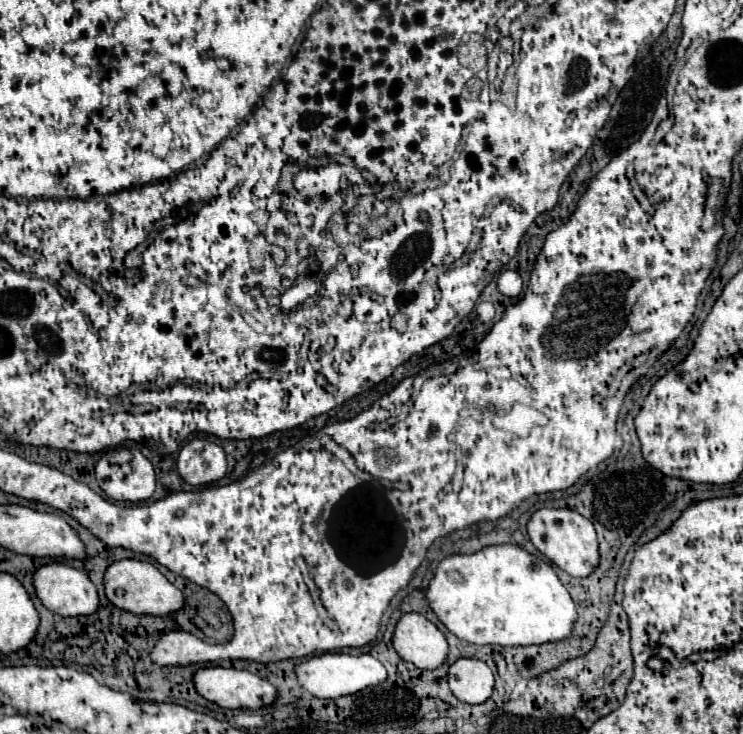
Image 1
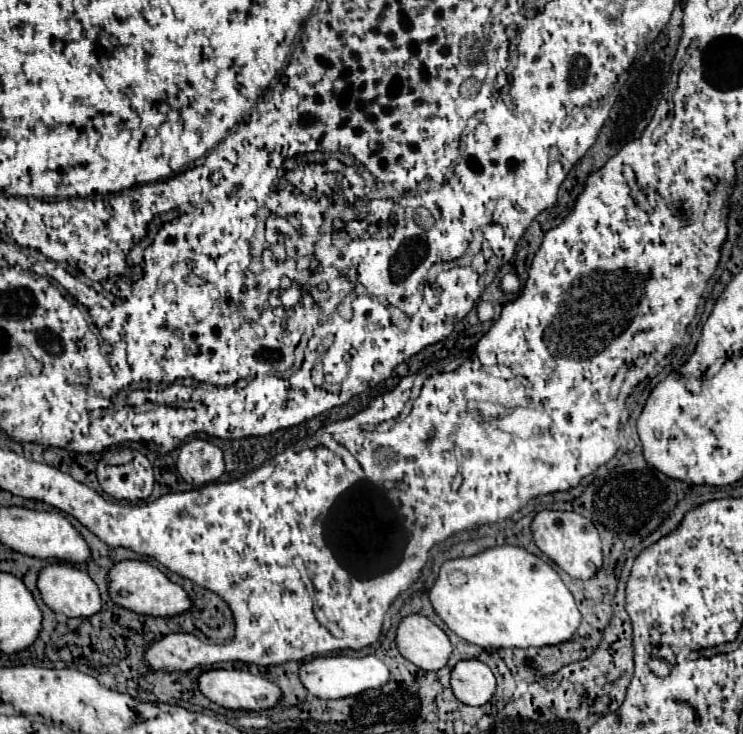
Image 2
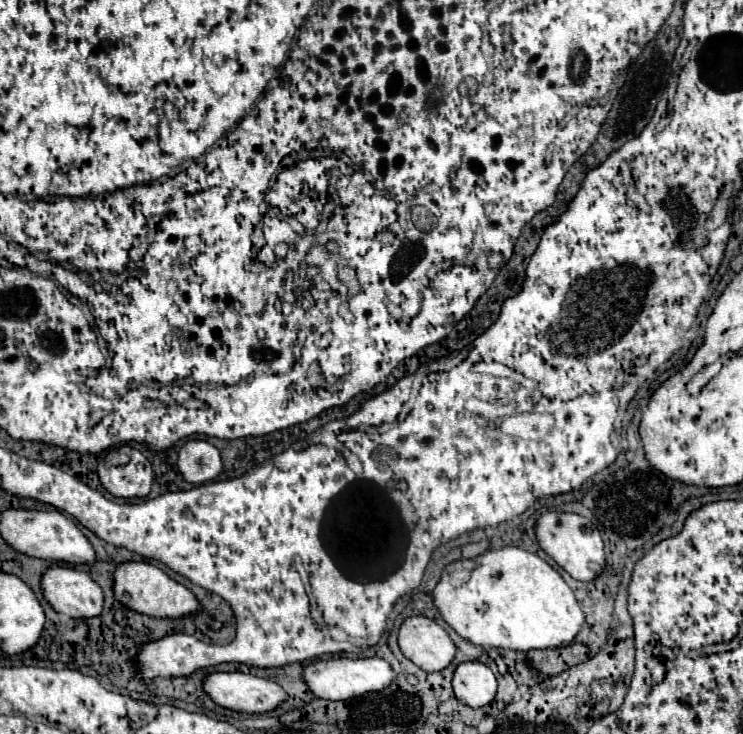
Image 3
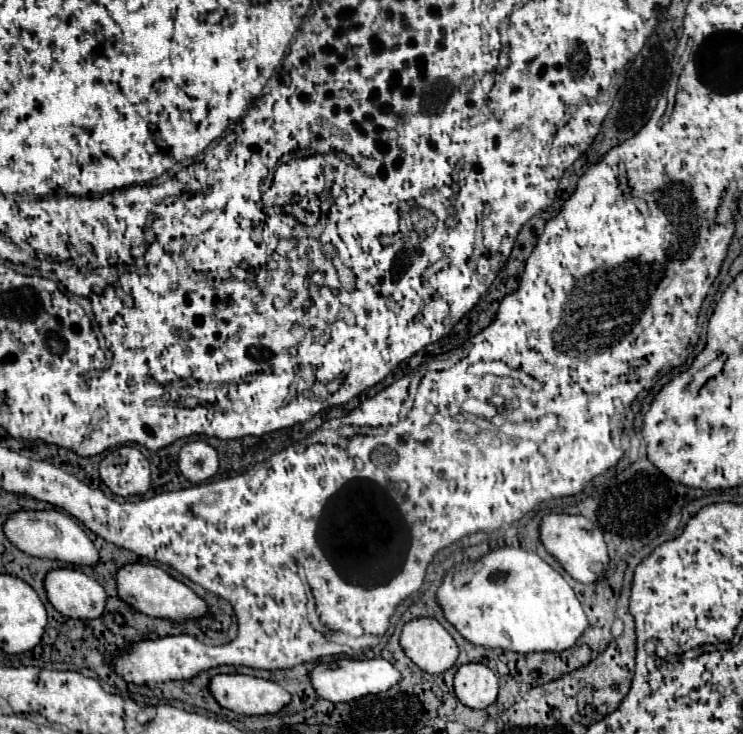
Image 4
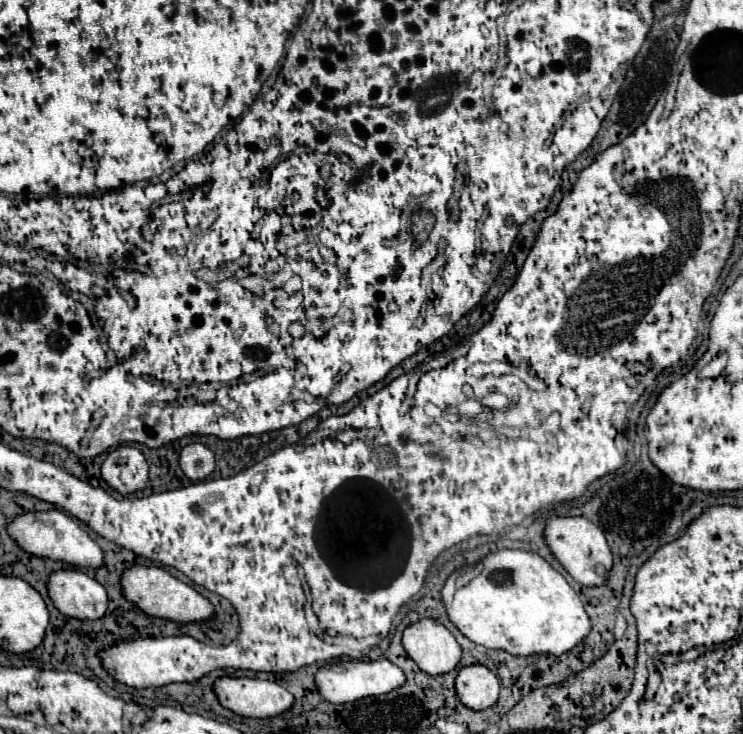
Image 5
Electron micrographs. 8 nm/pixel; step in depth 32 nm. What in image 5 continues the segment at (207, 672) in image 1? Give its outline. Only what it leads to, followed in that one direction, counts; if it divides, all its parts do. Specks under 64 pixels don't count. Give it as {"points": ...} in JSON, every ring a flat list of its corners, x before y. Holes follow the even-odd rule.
{"points":[[248,676,216,678,214,692,224,708,248,718,276,716,294,704,294,696,284,686]]}

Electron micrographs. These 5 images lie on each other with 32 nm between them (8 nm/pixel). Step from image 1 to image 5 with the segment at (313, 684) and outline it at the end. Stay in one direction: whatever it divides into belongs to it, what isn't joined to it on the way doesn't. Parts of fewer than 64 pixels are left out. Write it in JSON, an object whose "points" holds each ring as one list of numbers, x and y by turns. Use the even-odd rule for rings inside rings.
{"points":[[386,658,370,660,370,662,340,660,336,664,320,666,318,672,316,672,316,688,320,688,320,696,324,696,324,700,334,702,334,704,354,702,354,700,360,700,364,696,386,694,386,692,402,686,404,680,406,680,404,672,398,666,394,666,390,660,386,660]]}

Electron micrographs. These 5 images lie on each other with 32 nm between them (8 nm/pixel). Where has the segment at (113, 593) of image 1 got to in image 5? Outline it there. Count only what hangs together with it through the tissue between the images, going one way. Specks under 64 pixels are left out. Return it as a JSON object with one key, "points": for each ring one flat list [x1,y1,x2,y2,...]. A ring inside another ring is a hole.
{"points":[[134,564,134,566,126,568,120,576,120,586,122,586,124,598,128,602,136,604,148,616,156,616,156,618,184,624,184,622,200,622,200,620,206,620,214,614,212,604,204,596,200,596,194,588,190,588,188,584,170,576,166,570,162,570,158,566]]}

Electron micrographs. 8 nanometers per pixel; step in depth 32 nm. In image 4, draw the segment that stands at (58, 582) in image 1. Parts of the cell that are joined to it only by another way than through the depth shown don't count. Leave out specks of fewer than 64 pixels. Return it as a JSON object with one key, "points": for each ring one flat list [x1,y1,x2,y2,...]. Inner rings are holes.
{"points":[[54,568,44,578,50,604,68,618,98,618,104,612,106,594,102,586,76,568]]}

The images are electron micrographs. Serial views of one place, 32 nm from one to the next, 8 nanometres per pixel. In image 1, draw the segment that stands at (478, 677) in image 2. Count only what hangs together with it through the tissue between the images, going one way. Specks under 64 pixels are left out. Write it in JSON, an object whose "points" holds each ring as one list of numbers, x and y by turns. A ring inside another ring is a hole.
{"points":[[458,658,450,664,448,684,454,696,466,704,482,704,494,690,494,676,478,658]]}

